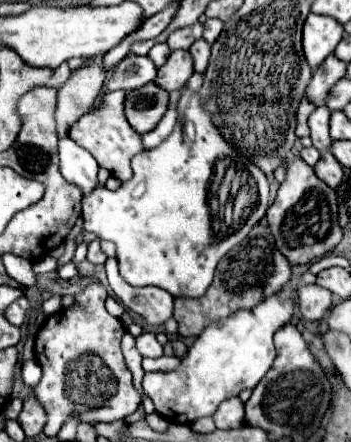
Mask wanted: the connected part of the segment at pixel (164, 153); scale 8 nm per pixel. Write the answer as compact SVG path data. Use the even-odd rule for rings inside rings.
M193 73L179 101L179 119L173 133L155 149L141 151L131 159L133 177L129 181L115 191L99 187L83 197L83 227L115 243L121 277L135 287L161 287L173 297L203 295L223 255L247 237L247 233L241 231L227 237L211 231L207 193L215 163L238 152L219 135L209 113L201 107L197 93L201 83L203 73ZM186 122L195 125L194 140L184 132ZM196 131L199 139L196 139Z

